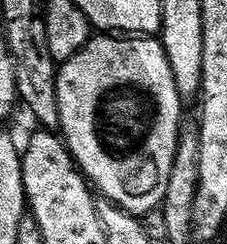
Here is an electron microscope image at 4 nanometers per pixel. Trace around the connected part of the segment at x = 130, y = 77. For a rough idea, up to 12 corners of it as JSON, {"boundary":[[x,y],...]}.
{"boundary":[[96,35],[56,74],[81,173],[164,200],[182,98],[152,35]]}

